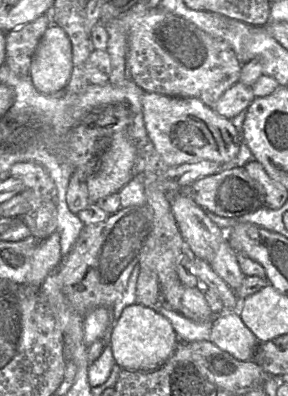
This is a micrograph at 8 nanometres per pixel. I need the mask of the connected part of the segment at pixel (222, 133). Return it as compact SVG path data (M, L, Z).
M145 92L142 106L148 135L165 165L209 160L228 166L237 157L240 141L236 128L230 119L220 116L200 99Z

